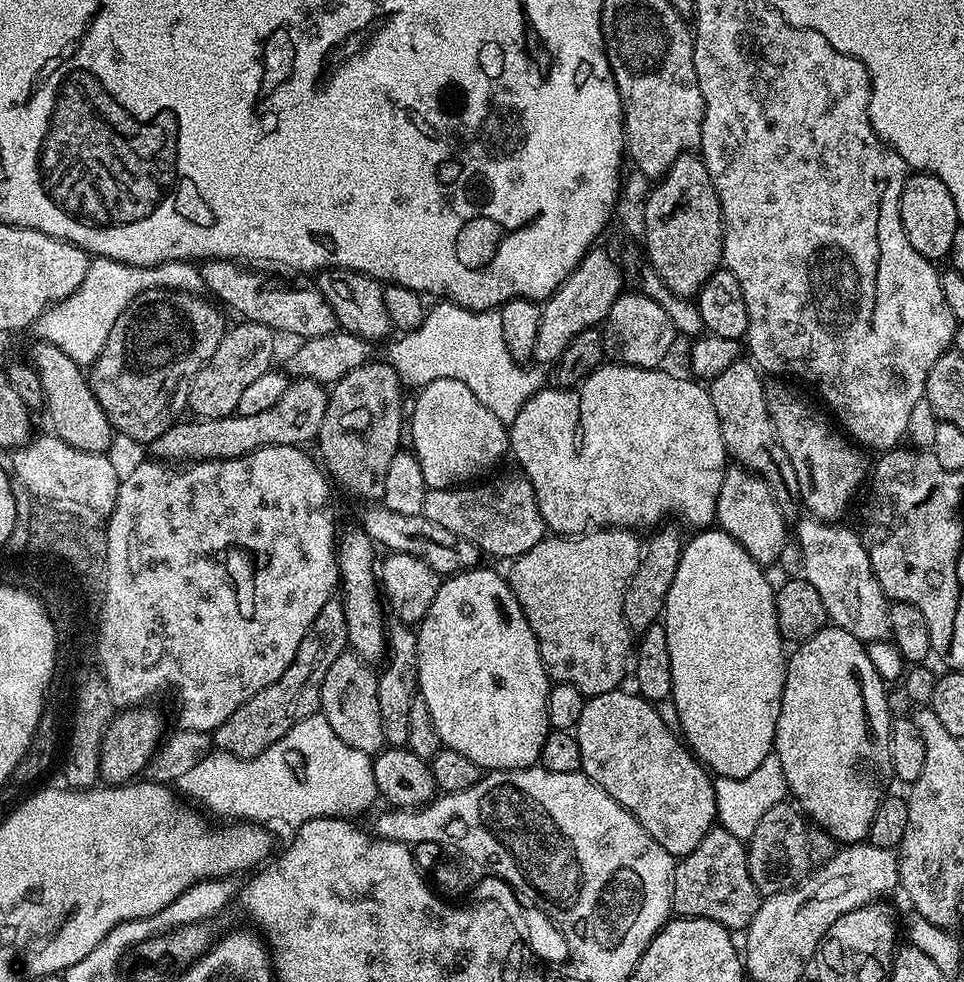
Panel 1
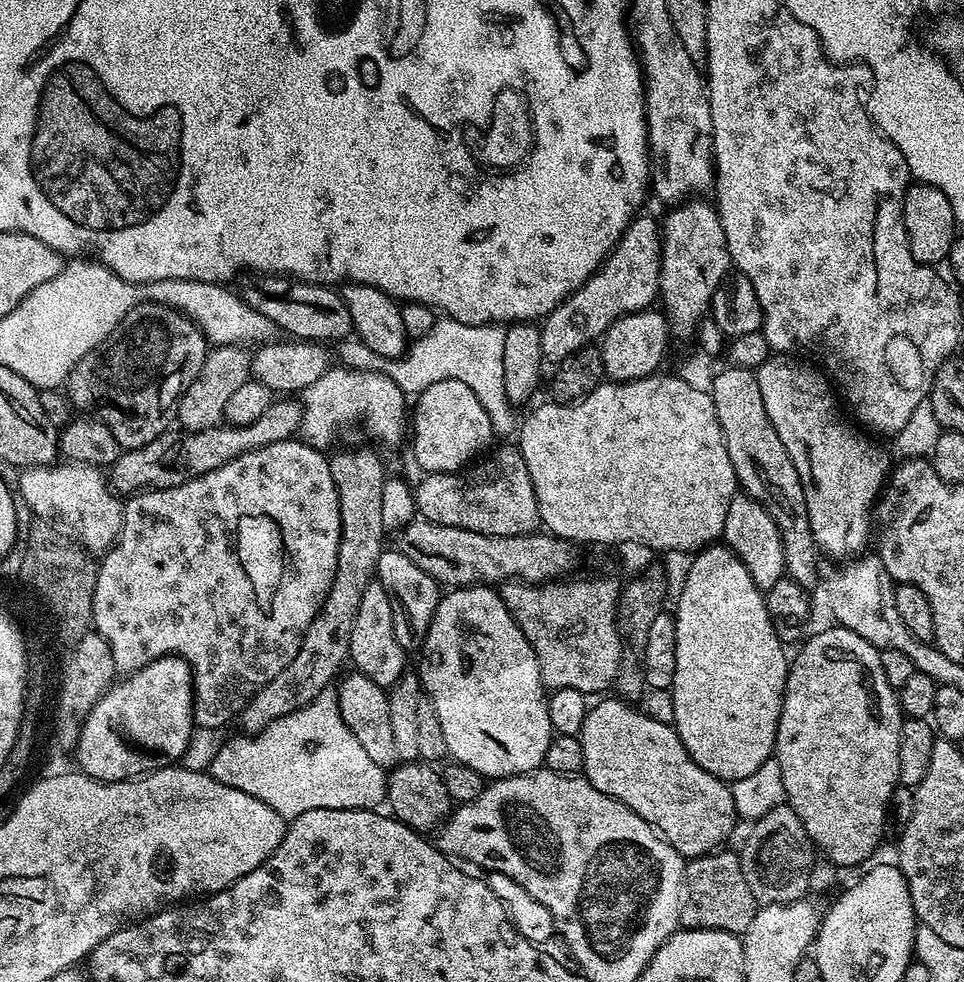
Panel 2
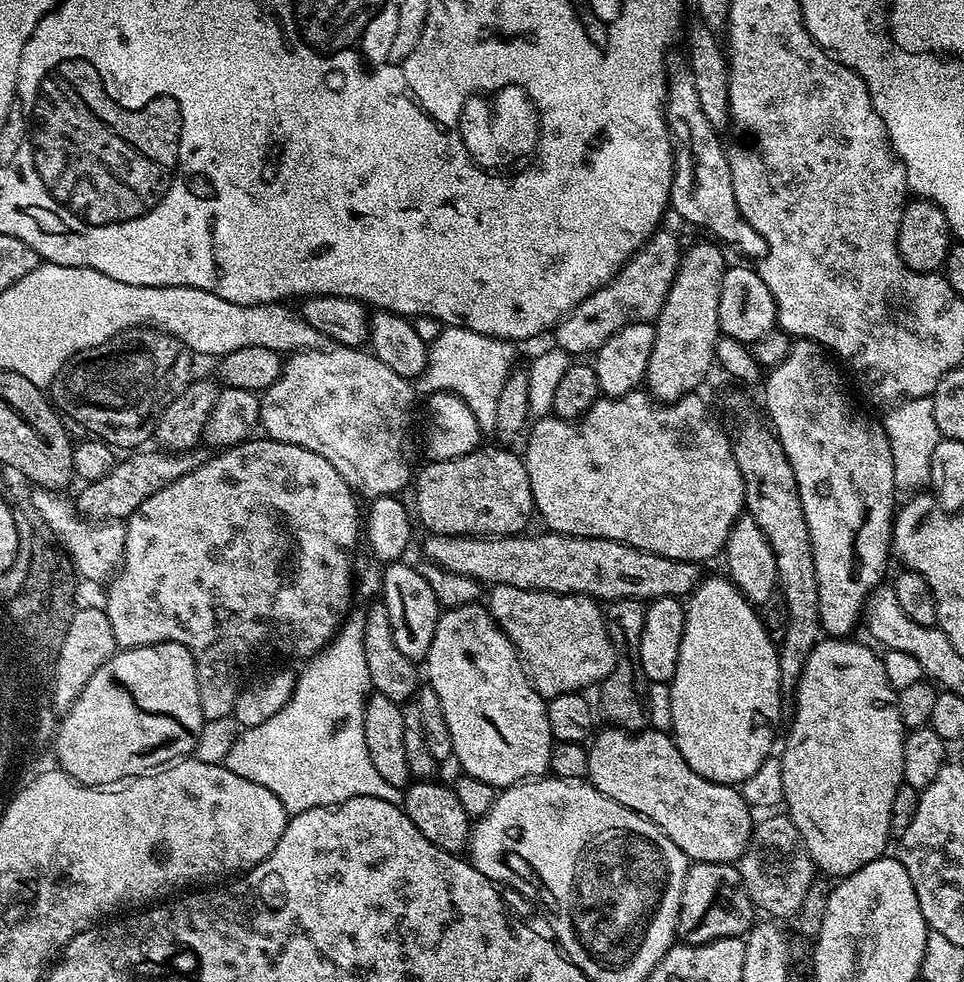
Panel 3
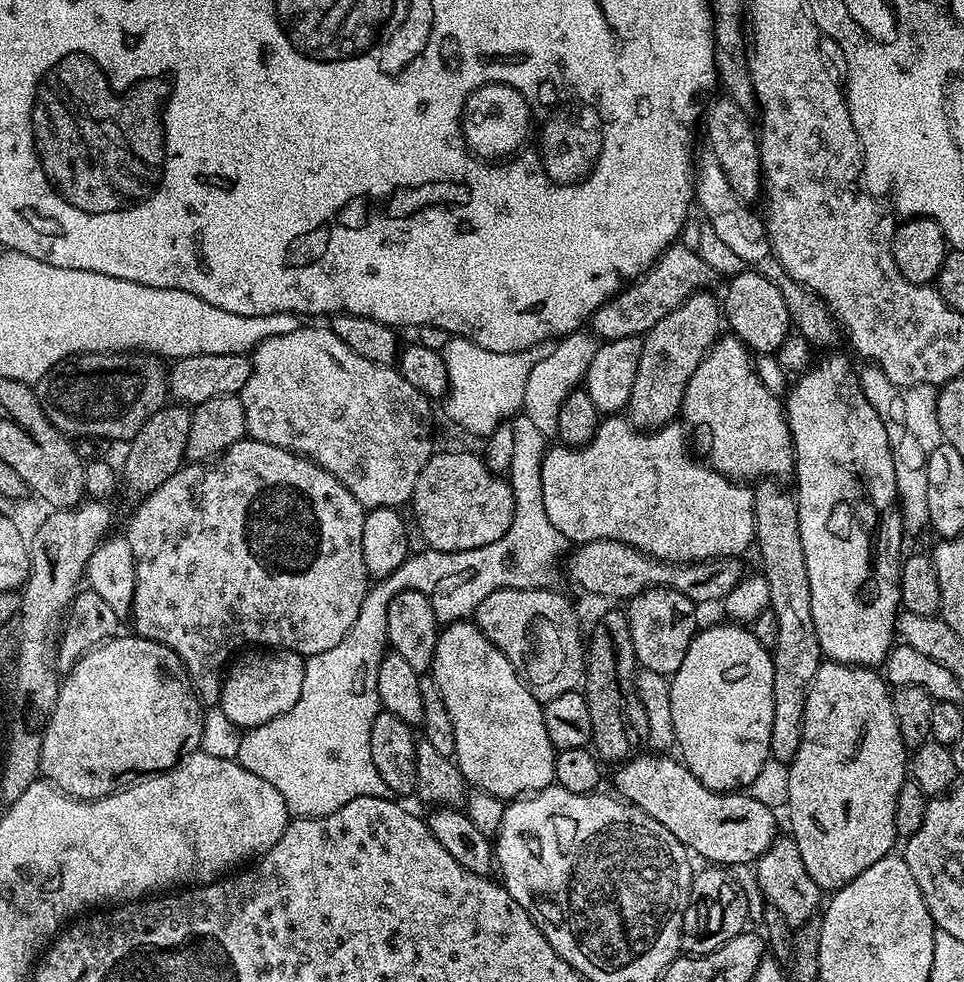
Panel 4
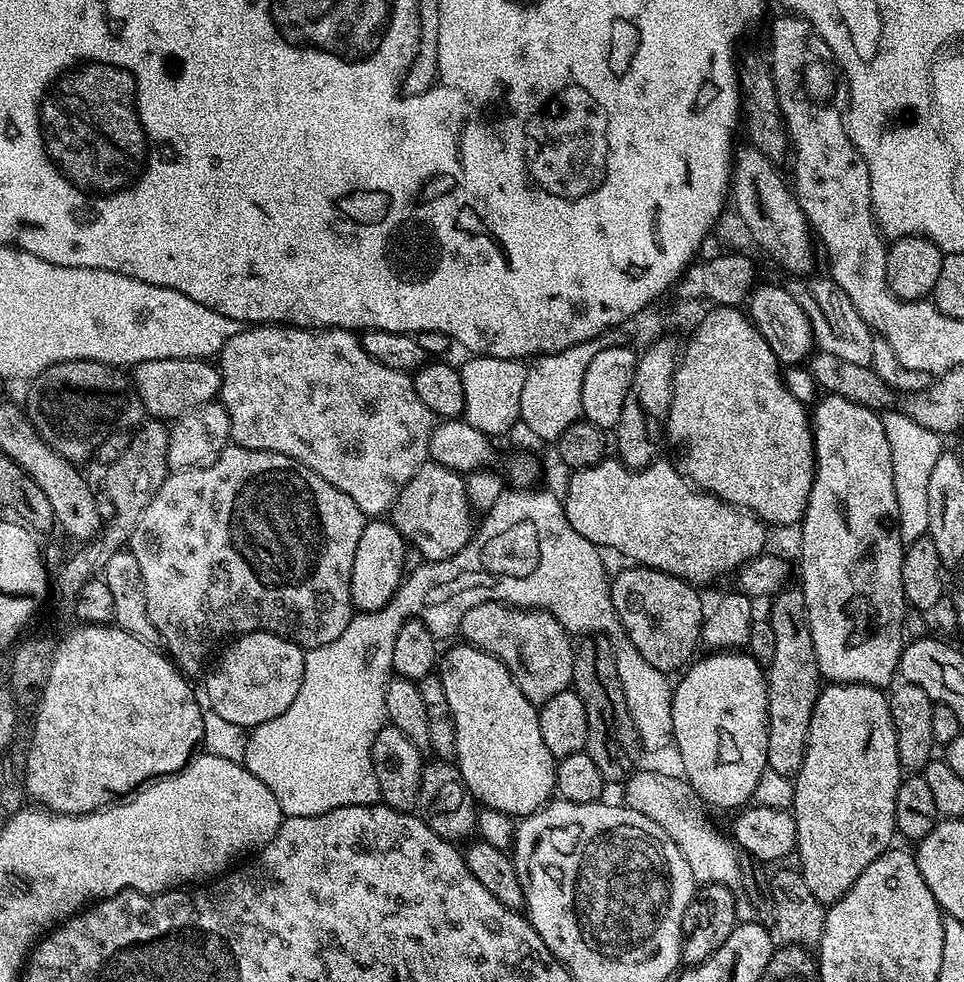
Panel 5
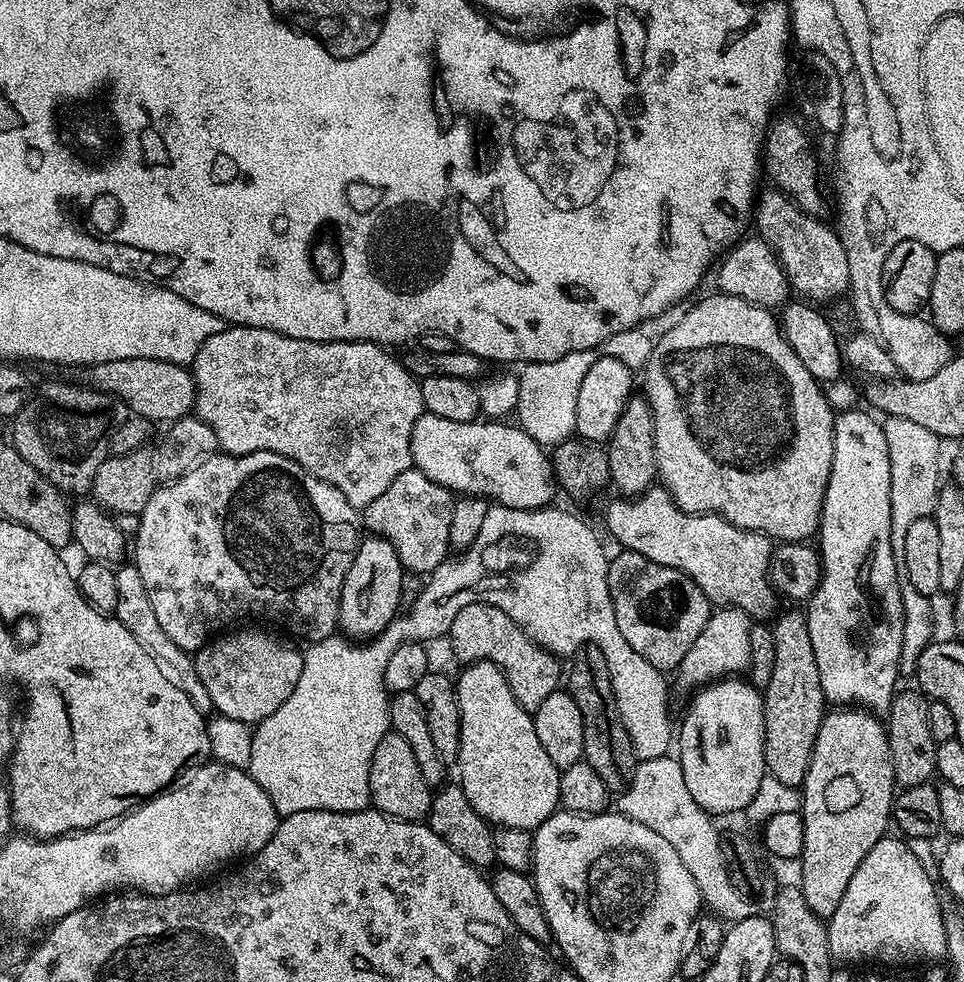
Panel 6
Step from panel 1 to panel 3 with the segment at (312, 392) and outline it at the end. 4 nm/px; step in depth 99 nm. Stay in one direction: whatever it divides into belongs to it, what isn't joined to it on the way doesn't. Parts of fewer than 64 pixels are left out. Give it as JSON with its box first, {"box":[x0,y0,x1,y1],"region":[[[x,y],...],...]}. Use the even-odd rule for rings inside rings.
{"box":[74,450,205,522],"region":[[[136,450],[125,458],[117,459],[116,465],[106,474],[106,478],[87,481],[84,488],[77,496],[74,503],[77,512],[81,516],[95,522],[98,520],[122,520],[127,521],[129,516],[150,498],[150,494],[158,494],[170,482],[178,482],[186,474],[190,474],[197,466],[204,463],[205,453],[200,450],[191,452],[170,452],[167,450],[155,450],[156,452],[144,452],[148,450]]]}

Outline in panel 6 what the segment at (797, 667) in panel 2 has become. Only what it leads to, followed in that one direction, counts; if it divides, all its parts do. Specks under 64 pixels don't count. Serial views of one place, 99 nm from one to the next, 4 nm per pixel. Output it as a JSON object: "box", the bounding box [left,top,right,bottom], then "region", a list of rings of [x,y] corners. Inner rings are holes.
{"box":[798,706,896,918],"region":[[[855,706],[829,711],[818,730],[802,785],[804,849],[798,861],[798,886],[814,914],[827,918],[838,910],[854,870],[889,831],[896,787],[881,717]]]}

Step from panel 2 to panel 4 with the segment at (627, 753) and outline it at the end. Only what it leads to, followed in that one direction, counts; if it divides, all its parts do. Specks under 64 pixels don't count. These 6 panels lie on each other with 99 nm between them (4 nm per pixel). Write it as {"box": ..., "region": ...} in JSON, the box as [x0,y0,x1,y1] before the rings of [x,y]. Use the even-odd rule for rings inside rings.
{"box":[616,754,778,866],"region":[[[637,754],[631,760],[623,761],[619,765],[620,768],[616,772],[616,788],[621,797],[634,808],[640,808],[650,818],[654,818],[654,822],[662,822],[662,826],[666,826],[666,830],[670,830],[670,834],[674,834],[674,838],[678,838],[678,842],[688,849],[689,853],[698,855],[704,859],[704,862],[711,862],[716,866],[733,866],[732,864],[748,864],[760,859],[760,855],[772,845],[773,840],[777,839],[778,831],[776,832],[776,816],[777,813],[773,809],[768,808],[762,802],[758,802],[751,794],[745,794],[743,791],[737,790],[734,792],[715,792],[706,786],[702,786],[702,782],[698,782],[698,778],[694,778],[694,774],[686,765],[679,759],[671,760],[668,754],[652,754],[656,756],[644,756],[645,754]]]}

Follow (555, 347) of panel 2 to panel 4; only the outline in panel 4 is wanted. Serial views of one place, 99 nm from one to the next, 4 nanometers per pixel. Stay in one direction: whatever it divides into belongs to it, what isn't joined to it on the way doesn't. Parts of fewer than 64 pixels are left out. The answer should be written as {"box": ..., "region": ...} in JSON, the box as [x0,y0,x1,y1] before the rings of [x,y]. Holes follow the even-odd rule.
{"box":[590,242,711,341],"region":[[[683,242],[671,244],[640,279],[631,281],[597,312],[592,313],[590,331],[601,341],[640,336],[658,326],[658,322],[662,322],[666,314],[682,306],[682,302],[686,302],[686,298],[690,298],[695,292],[711,289],[711,284],[711,266]]]}

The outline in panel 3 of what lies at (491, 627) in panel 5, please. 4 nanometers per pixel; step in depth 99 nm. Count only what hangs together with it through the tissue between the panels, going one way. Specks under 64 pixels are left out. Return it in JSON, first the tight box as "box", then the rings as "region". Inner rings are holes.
{"box":[486,584,616,698],"region":[[[494,584],[487,589],[488,600],[486,599],[486,607],[488,613],[494,618],[494,622],[506,634],[506,638],[510,638],[510,642],[516,648],[516,653],[520,659],[524,661],[524,666],[528,674],[529,680],[532,681],[532,686],[535,688],[539,696],[551,698],[558,694],[566,694],[567,692],[580,692],[581,690],[588,690],[593,686],[599,685],[609,676],[616,665],[616,648],[612,645],[612,639],[608,633],[608,627],[604,621],[604,608],[601,607],[597,601],[593,600],[591,596],[575,596],[573,592],[570,594],[558,594],[557,592],[535,592],[534,590],[522,590],[518,586],[510,586],[509,584]]]}

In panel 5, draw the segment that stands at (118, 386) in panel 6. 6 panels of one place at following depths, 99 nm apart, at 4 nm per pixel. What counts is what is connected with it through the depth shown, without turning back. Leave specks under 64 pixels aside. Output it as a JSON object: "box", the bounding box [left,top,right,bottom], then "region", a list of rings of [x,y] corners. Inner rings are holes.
{"box":[130,358,220,422],"region":[[[158,358],[131,369],[130,379],[149,417],[171,422],[203,404],[211,404],[220,395],[220,369],[211,359]]]}

